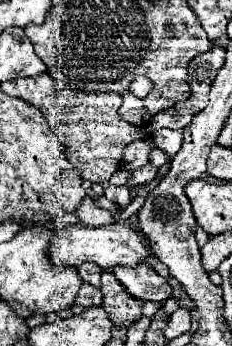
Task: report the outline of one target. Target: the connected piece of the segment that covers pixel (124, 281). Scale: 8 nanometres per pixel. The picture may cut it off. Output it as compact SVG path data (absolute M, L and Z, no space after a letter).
M139 263L135 267L123 267L115 265L111 267L111 273L117 277L117 281L127 289L127 293L139 301L167 301L173 293L167 279L155 273L145 263Z

